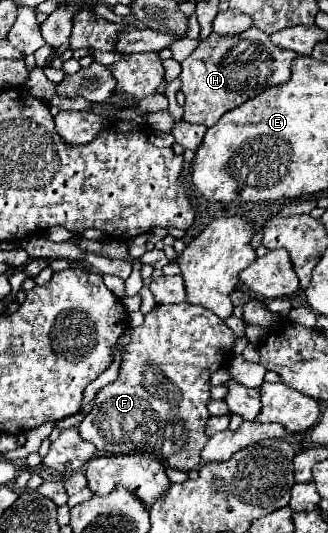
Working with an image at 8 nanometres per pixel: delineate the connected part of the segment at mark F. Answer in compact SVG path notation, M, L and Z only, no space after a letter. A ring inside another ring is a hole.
M188 302L156 306L150 314L146 314L144 324L132 330L132 340L126 346L120 368L120 378L96 394L96 406L80 424L80 438L114 456L142 454L182 472L194 470L200 464L200 452L208 442L204 432L206 420L210 418L206 408L210 400L208 380L210 374L222 368L222 364L232 356L230 346L234 346L234 334L214 312Z

